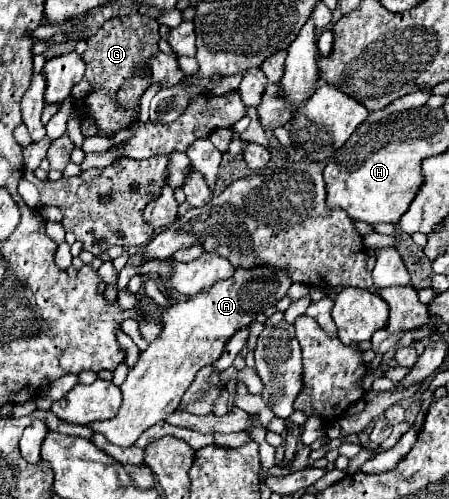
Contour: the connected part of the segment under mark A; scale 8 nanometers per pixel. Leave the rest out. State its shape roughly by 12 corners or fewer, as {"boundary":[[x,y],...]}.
{"boundary":[[237,268],[173,302],[121,384],[129,448],[175,412],[197,372],[289,290],[281,268]]}

